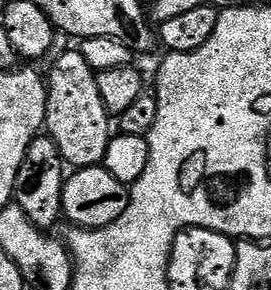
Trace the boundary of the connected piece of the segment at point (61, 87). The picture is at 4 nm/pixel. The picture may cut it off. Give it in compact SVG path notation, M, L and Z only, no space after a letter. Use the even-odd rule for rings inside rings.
M79 50L63 53L47 72L47 83L49 97L44 131L57 143L64 163L73 170L104 165L111 139L111 117L103 106L103 98L99 98L97 73L87 66L87 58Z

